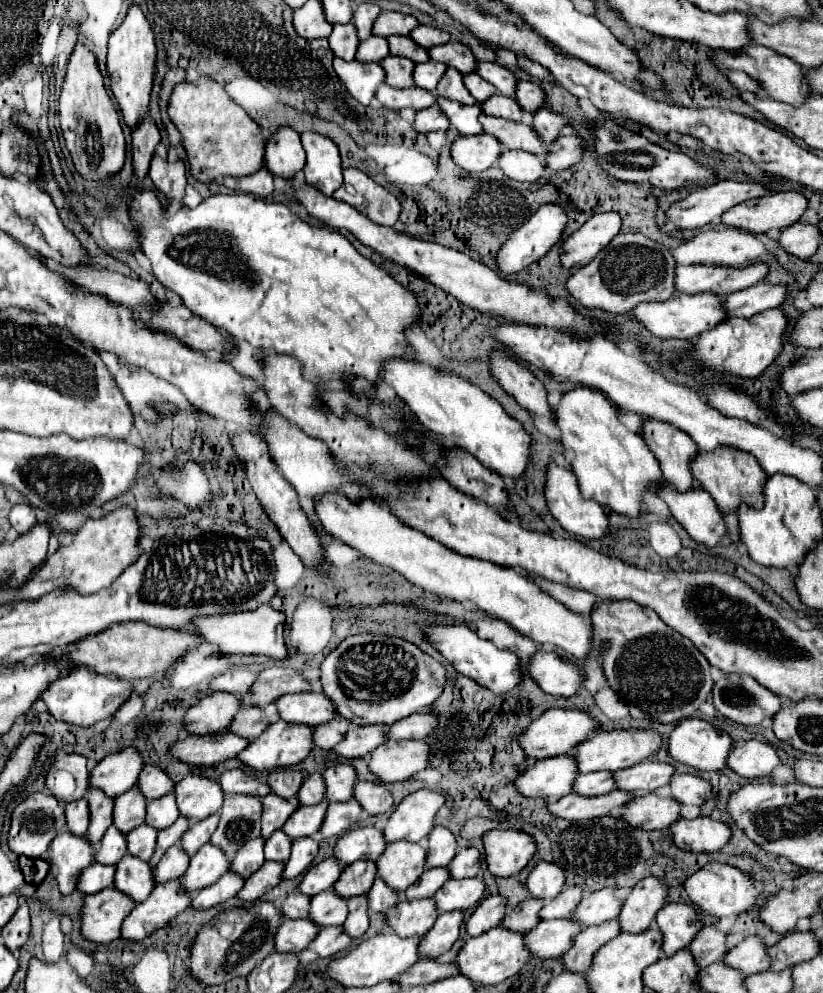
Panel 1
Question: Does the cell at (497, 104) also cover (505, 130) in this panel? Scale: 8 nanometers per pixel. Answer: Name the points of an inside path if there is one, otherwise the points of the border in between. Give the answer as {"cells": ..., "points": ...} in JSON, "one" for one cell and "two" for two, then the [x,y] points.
{"cells":"two","points":[[485,114],[489,116],[496,116],[504,119],[509,119],[515,122],[521,122]]}

